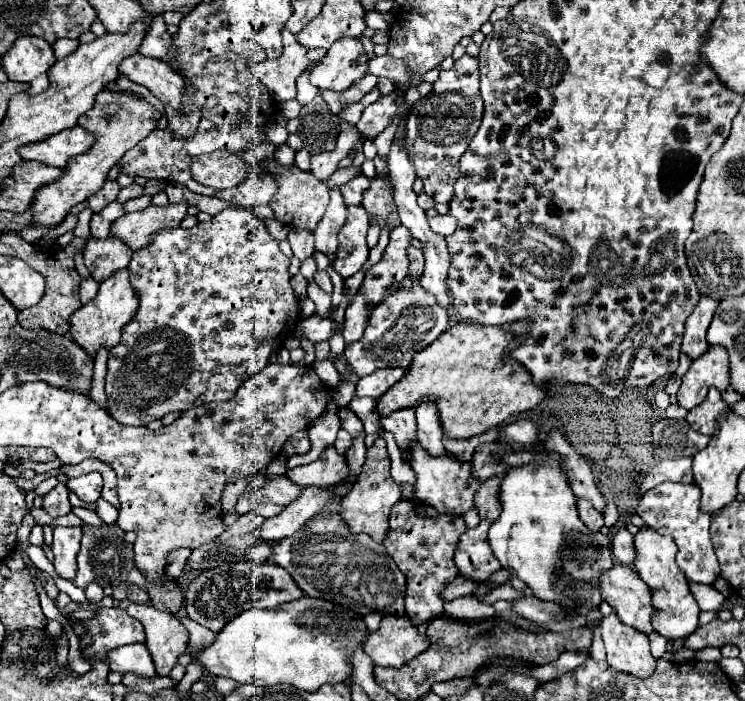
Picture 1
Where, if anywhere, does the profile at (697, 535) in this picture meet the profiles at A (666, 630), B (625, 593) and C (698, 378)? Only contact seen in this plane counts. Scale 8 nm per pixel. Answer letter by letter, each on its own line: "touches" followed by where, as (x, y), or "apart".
A: touches (676, 549)
B: apart
C: apart

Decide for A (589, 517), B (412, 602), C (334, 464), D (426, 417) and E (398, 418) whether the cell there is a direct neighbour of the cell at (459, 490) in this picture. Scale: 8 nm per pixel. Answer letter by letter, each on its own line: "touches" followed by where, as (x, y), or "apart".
A: apart
B: touches (446, 512)
C: apart
D: touches (427, 451)
E: touches (410, 452)

